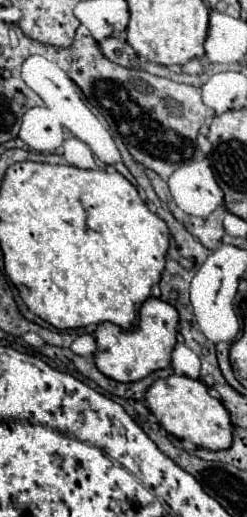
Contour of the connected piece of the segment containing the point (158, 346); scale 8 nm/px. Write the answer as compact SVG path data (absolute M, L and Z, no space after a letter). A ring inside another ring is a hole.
M149 297L143 307L139 309L139 323L136 329L123 331L121 327L113 323L101 323L95 329L95 341L97 341L97 351L95 351L95 365L97 369L115 381L121 383L131 383L147 377L149 373L157 369L165 369L171 363L171 353L177 343L177 325L179 325L179 315L175 307L169 303Z

